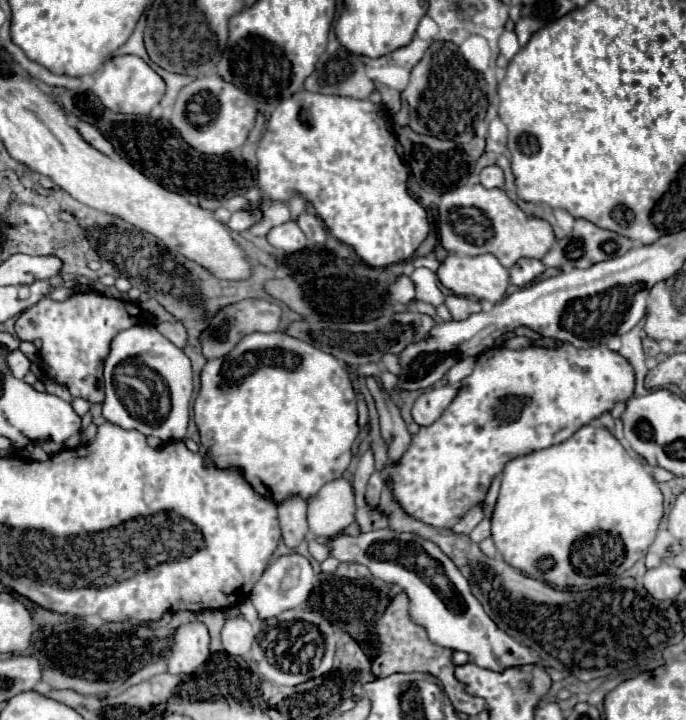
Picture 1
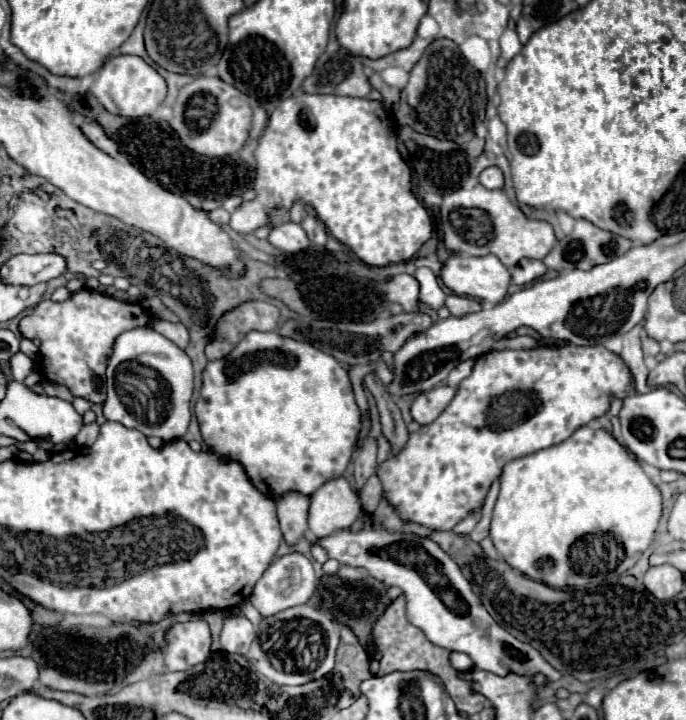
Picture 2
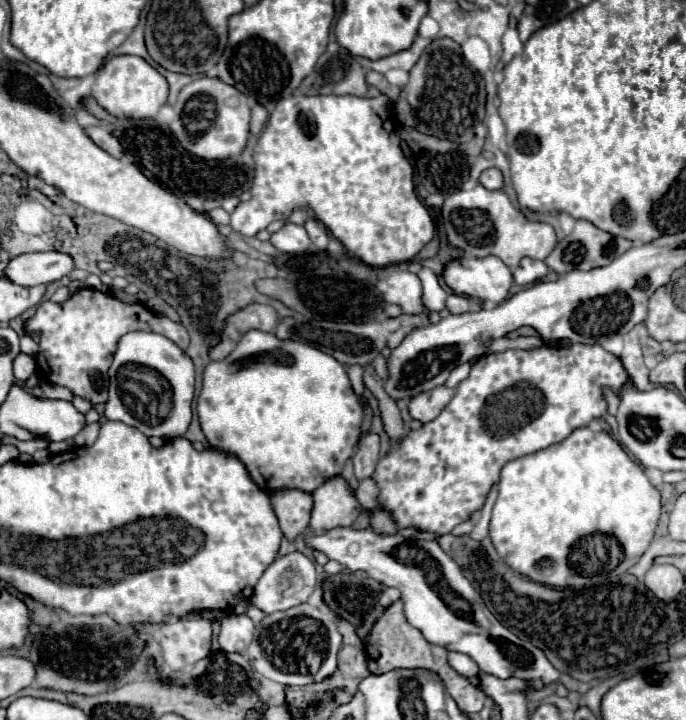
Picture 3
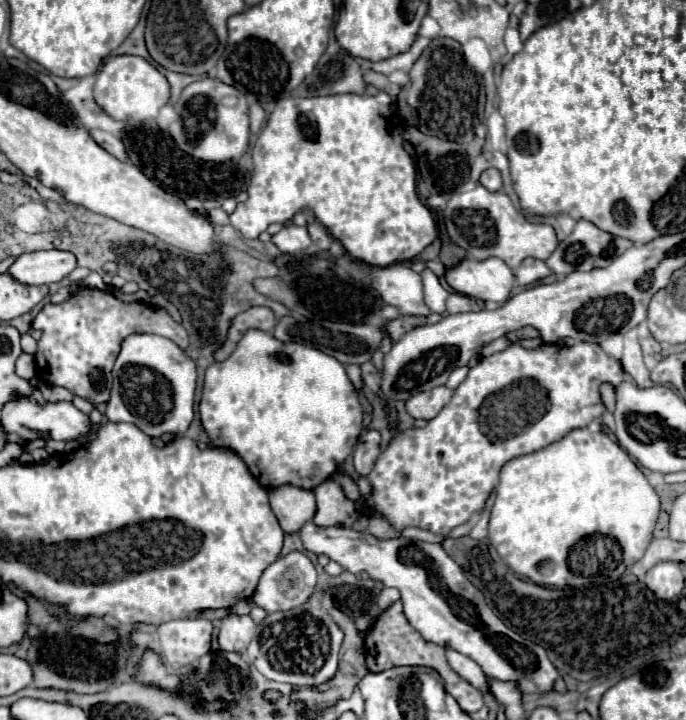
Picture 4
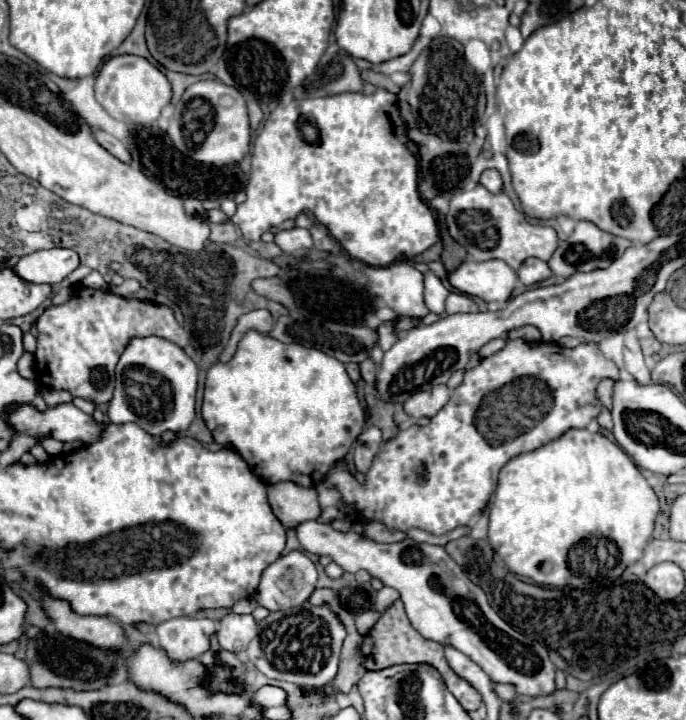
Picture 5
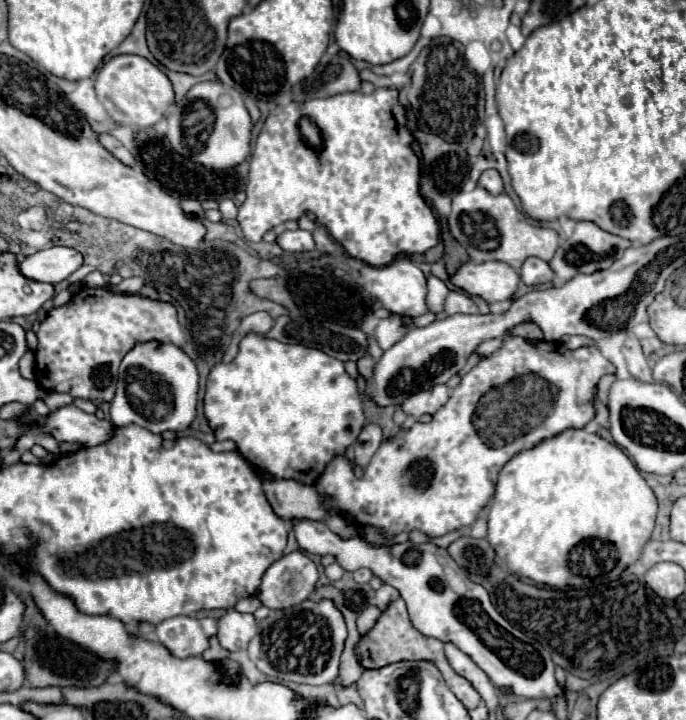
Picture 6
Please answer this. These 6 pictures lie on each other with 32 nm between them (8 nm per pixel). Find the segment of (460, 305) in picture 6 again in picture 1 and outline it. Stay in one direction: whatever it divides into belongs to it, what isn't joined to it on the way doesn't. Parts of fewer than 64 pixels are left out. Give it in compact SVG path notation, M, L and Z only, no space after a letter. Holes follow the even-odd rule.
M450 294L446 298L446 306L448 306L448 310L450 310L450 314L452 314L454 320L464 320L464 316L470 316L470 314L482 310L482 306L480 306L478 300L456 296L456 294Z

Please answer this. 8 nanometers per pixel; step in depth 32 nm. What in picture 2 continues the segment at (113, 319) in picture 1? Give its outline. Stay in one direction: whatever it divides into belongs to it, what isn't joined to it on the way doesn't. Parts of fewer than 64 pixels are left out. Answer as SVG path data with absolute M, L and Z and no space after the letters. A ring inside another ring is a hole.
M82 288L74 292L64 302L42 300L34 312L20 320L20 332L24 338L40 340L38 370L40 374L56 384L66 386L74 396L86 398L90 402L104 402L106 398L106 366L112 354L112 346L122 332L134 328L154 328L176 346L188 346L188 332L184 342L184 324L174 324L168 320L154 318L140 304L120 302L98 290Z

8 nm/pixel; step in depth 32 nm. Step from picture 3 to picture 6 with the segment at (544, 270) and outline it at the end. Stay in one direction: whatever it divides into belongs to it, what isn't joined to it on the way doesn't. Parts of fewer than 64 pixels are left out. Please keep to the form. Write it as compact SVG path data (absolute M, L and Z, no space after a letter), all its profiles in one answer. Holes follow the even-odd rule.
M528 258L524 262L522 270L520 270L520 276L522 276L524 284L528 284L528 286L540 286L540 284L552 282L554 272L548 266L548 262L544 262L540 258Z

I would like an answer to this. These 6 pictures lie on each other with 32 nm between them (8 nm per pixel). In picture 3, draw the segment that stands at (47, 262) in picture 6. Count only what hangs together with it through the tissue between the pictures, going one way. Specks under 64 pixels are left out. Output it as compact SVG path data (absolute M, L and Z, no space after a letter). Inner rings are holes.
M34 252L34 254L20 254L10 260L4 276L8 276L14 284L22 286L38 286L50 284L74 270L74 260L70 254L64 252Z

